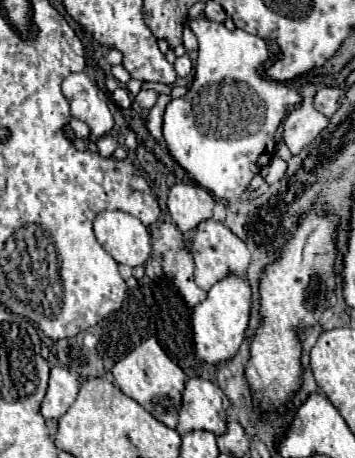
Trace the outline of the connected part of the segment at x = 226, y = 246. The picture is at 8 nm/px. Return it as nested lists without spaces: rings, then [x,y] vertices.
[[[206,219],[196,227],[196,235],[192,239],[192,255],[194,255],[194,263],[196,263],[194,279],[206,291],[230,271],[244,277],[248,263],[250,263],[250,251],[246,249],[246,243],[238,235],[234,235],[226,225],[222,225],[220,221],[214,221],[214,219]]]

